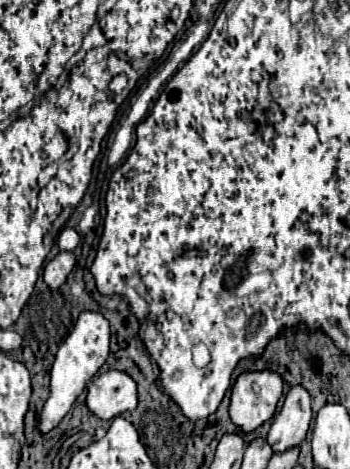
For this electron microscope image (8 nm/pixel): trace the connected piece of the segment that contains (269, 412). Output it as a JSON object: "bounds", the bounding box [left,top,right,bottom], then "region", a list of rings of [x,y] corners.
{"bounds":[231,372,283,432],"region":[[[243,372],[231,388],[231,420],[243,430],[251,432],[275,414],[283,392],[283,380],[277,372]]]}

